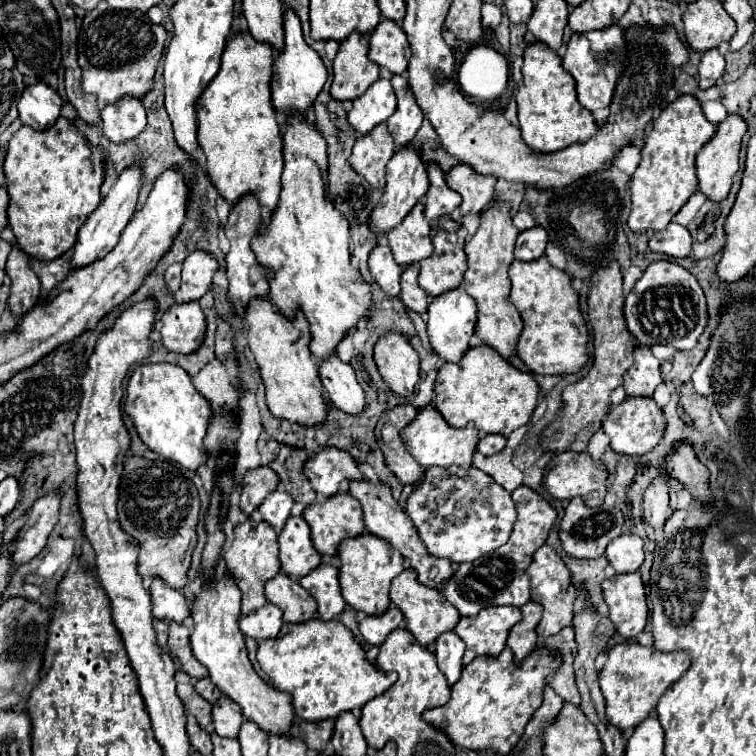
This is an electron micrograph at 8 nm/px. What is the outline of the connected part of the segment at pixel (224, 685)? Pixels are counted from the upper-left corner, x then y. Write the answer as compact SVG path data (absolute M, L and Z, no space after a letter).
M217 574L217 578L211 584L203 586L201 594L193 604L191 616L195 620L195 630L191 634L193 656L201 664L205 664L205 668L209 670L209 678L215 682L215 686L241 706L247 720L255 722L259 728L263 728L269 734L289 738L295 718L291 696L263 682L247 658L245 636L239 630L241 590L235 586L235 582L225 574Z

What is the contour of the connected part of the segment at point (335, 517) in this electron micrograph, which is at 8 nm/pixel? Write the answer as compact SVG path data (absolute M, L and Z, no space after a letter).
M347 494L327 498L325 504L315 502L305 508L303 518L311 528L311 538L321 556L337 556L337 546L365 532L359 502Z

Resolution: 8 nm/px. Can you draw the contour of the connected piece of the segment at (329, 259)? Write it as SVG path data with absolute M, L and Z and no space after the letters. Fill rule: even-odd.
M291 120L287 124L285 140L283 140L283 156L285 156L285 170L283 170L283 190L279 196L279 206L271 216L269 228L261 228L259 236L253 240L255 256L265 268L275 272L271 280L271 300L279 308L279 312L295 320L295 314L301 310L311 324L311 354L317 360L327 360L335 354L339 340L349 334L349 330L357 328L359 320L365 320L373 308L371 300L371 284L361 278L361 272L351 266L349 254L349 222L345 216L333 206L327 196L327 150L325 140L319 132L309 126L307 120Z

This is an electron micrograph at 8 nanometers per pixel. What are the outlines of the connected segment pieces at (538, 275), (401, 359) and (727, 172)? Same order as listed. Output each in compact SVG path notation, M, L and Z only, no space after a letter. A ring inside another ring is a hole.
M533 226L529 230L519 232L517 242L515 242L515 258L509 270L509 278L511 278L511 302L513 306L519 310L523 322L525 322L525 330L521 334L521 340L517 344L517 352L519 352L519 360L523 364L527 364L527 370L531 374L575 374L579 372L587 362L589 362L589 352L587 352L587 342L589 342L589 328L581 316L581 308L579 308L579 294L575 292L573 284L571 284L571 276L555 266L551 266L547 262L547 258L543 256L545 252L545 244L549 240L549 234L543 226Z
M389 332L375 344L373 358L381 380L391 388L391 392L409 398L419 380L419 354L411 348L409 340Z
M731 114L731 116L727 116L725 122L721 122L717 126L715 136L697 154L699 192L703 192L705 198L709 198L713 202L723 202L727 198L727 194L731 190L731 184L733 184L733 176L739 170L739 148L741 148L741 140L743 140L745 132L747 132L745 120L737 114Z

